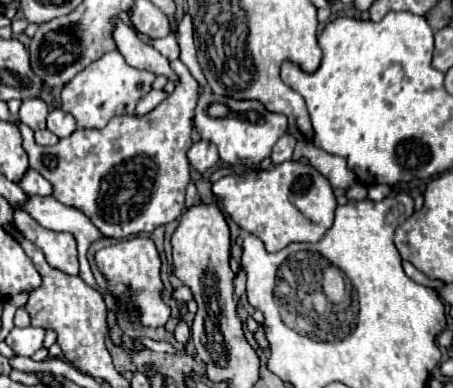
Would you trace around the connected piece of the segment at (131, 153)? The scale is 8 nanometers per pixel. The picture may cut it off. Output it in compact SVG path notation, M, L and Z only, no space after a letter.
M180 60L170 62L178 76L176 90L144 116L116 116L102 130L76 130L68 138L62 138L56 146L38 146L32 130L20 122L24 138L24 150L30 160L30 168L38 170L50 184L52 194L66 206L78 208L100 230L102 238L128 238L140 232L154 232L158 226L174 222L184 212L184 192L190 180L190 162L186 152L192 146L192 118L198 98L198 83Z

